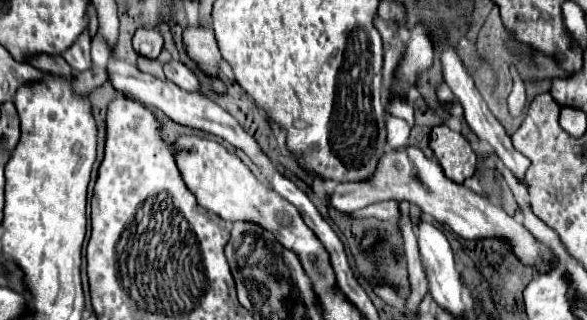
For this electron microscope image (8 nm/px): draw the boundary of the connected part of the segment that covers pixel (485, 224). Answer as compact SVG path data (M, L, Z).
M403 148L401 152L387 152L385 158L379 160L375 174L367 182L357 184L337 184L337 188L329 194L329 206L337 212L355 212L369 204L381 200L407 200L417 204L425 214L433 216L437 222L449 226L457 236L467 240L483 240L483 238L501 238L509 244L515 258L533 268L535 272L547 274L557 266L557 258L551 254L547 246L535 240L535 236L519 222L515 222L499 204L475 194L473 190L445 178L441 166L435 160L427 160L419 148Z

